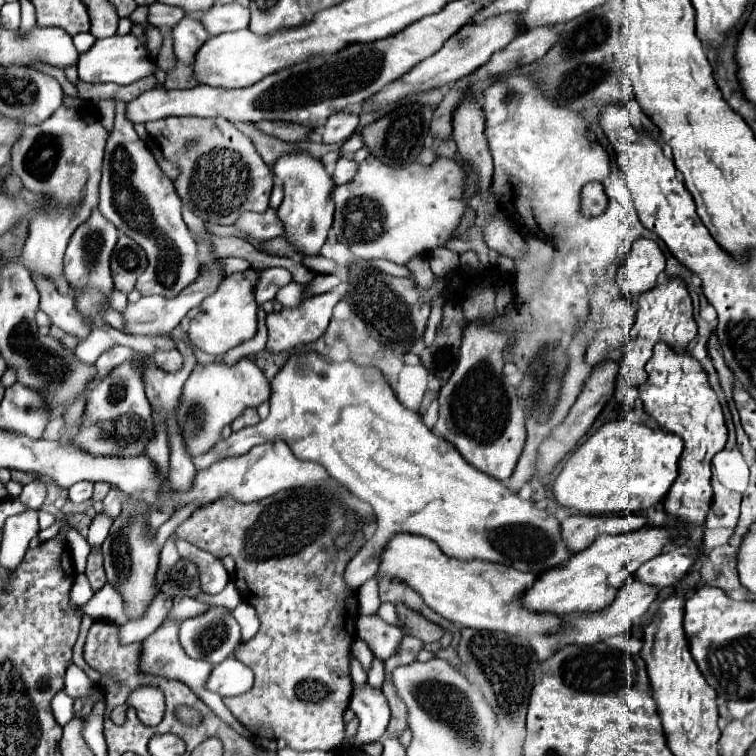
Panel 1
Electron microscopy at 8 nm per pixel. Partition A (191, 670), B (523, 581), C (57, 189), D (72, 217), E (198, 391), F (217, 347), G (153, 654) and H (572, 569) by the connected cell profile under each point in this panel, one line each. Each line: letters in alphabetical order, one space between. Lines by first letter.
A G
B
C D
E
F
H

